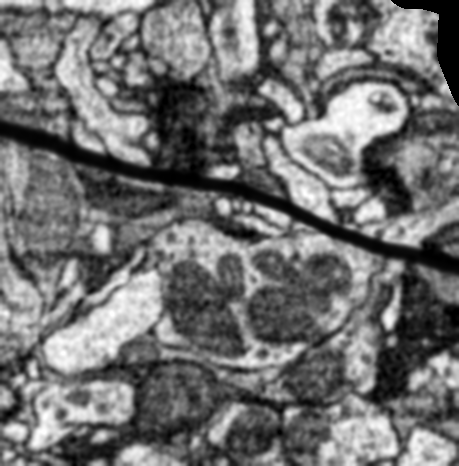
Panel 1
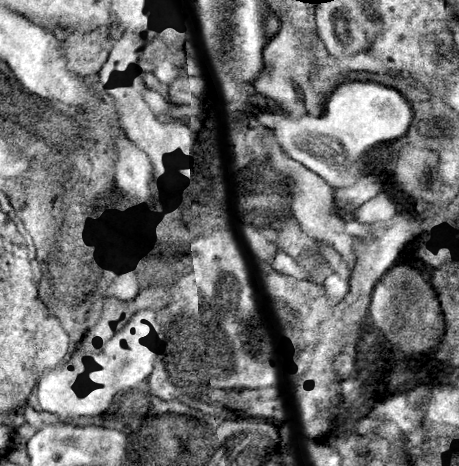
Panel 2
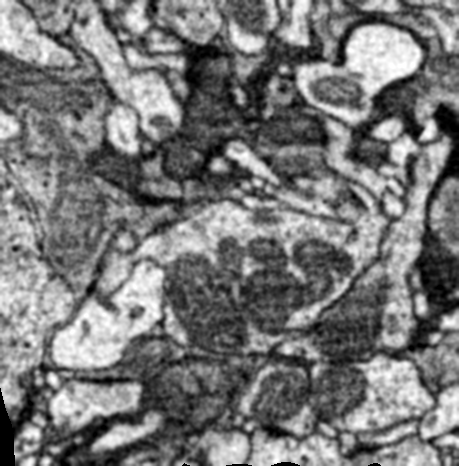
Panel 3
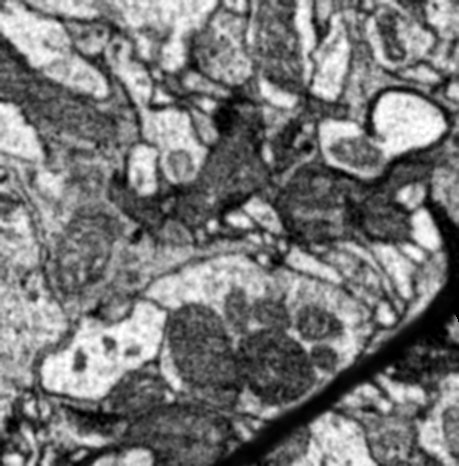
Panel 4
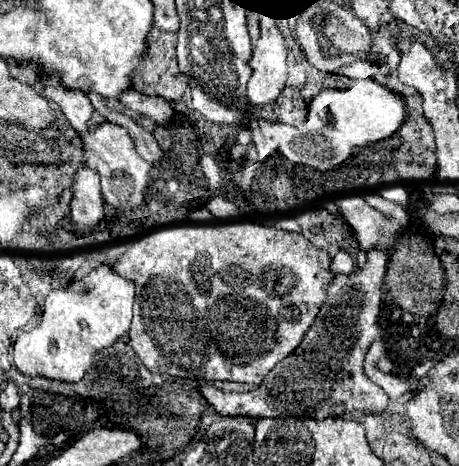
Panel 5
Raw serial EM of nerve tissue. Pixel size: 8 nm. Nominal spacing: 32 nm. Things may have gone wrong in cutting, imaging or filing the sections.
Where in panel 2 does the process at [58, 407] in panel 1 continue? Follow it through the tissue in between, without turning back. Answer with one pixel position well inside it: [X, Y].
[58, 449]

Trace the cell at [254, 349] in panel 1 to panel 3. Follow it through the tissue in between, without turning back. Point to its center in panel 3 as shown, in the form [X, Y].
[241, 282]

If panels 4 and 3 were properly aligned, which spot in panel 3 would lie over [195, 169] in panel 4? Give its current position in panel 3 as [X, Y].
[175, 127]

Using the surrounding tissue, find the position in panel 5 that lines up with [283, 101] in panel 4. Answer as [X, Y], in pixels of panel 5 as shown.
[219, 112]

